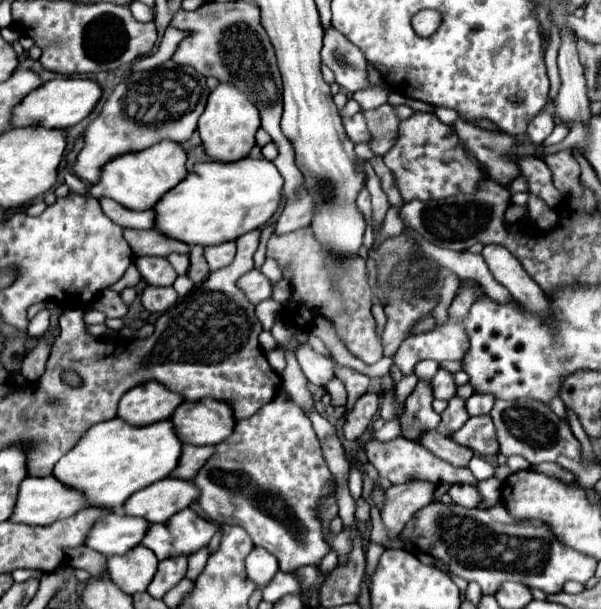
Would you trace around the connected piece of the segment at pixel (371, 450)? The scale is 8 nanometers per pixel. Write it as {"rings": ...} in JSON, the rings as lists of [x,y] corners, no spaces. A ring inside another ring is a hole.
{"rings":[[[372,437],[364,443],[364,453],[366,453],[368,461],[376,467],[378,475],[388,479],[394,485],[406,483],[408,479],[426,479],[426,481],[430,479],[434,483],[470,483],[470,485],[478,485],[478,479],[472,475],[472,471],[468,467],[454,467],[454,465],[438,459],[432,451],[426,451],[426,447],[422,447],[418,441],[410,441],[406,437],[396,437],[392,441],[380,441],[380,439]]]}

